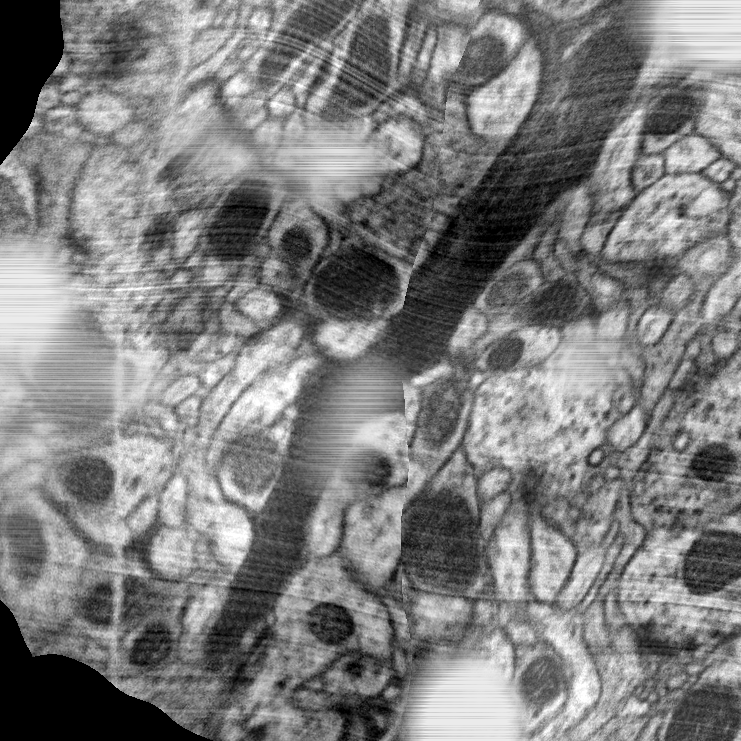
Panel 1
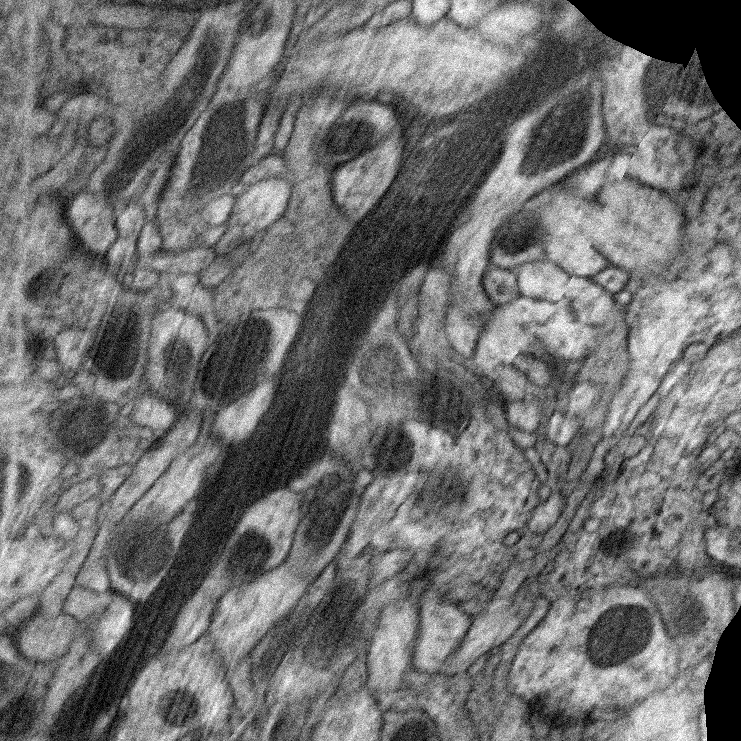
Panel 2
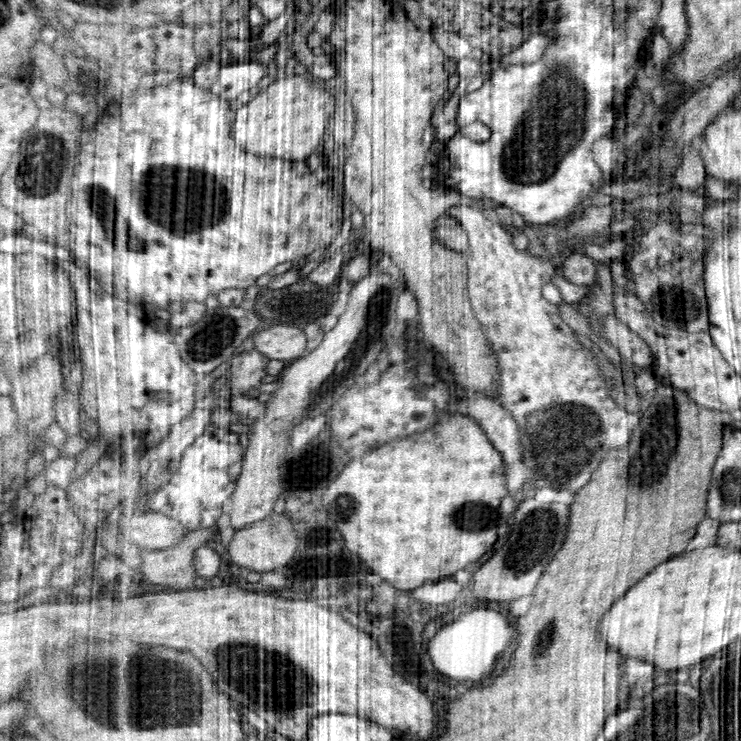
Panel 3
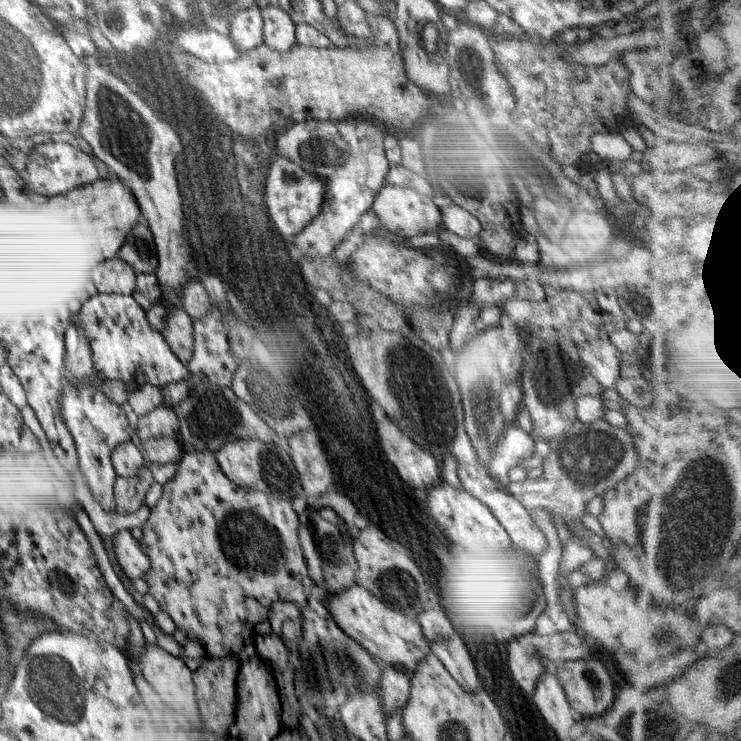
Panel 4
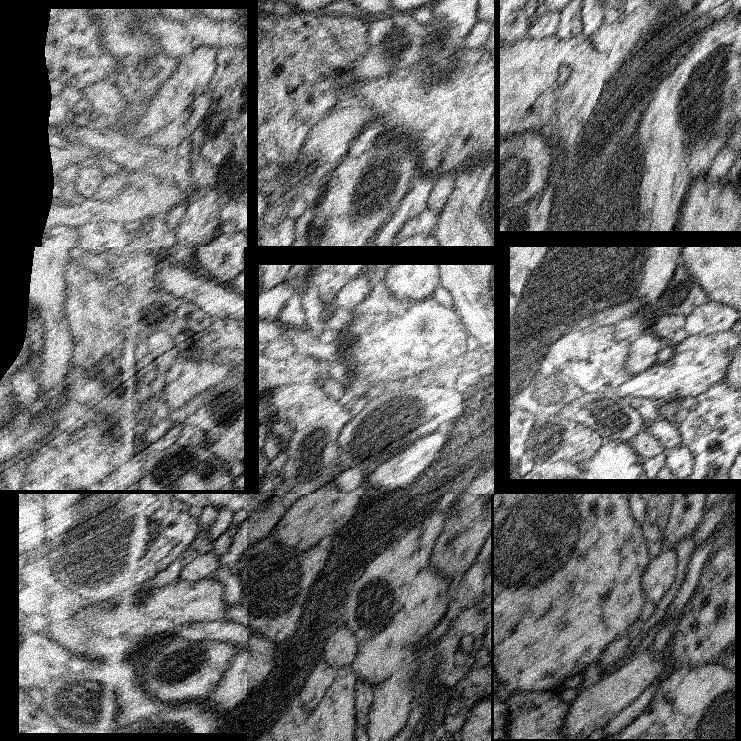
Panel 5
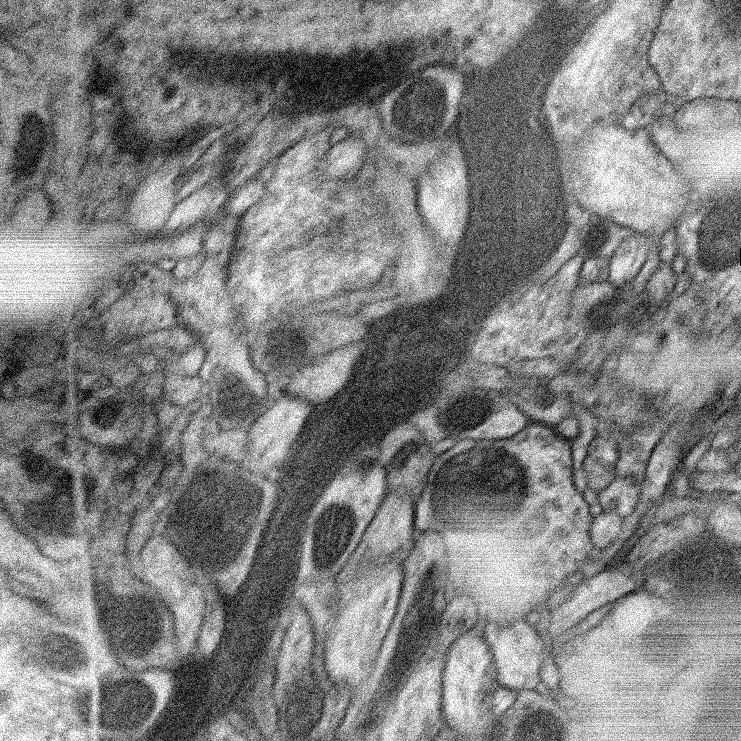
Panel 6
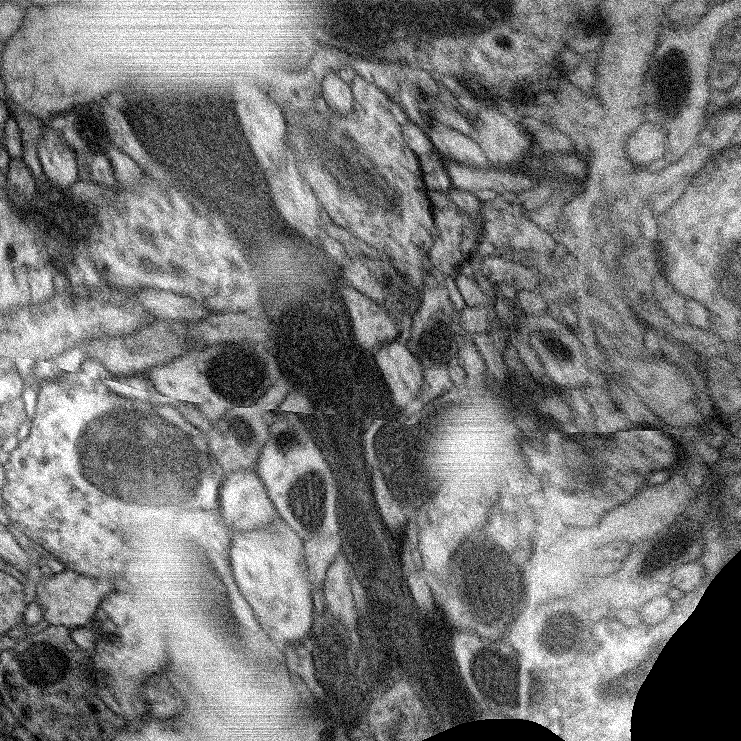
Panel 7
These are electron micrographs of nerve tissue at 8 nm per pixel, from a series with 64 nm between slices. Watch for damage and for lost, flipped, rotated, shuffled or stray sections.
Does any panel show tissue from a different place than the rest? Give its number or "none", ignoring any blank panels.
3

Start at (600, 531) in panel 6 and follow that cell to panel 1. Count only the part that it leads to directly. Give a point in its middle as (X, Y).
(621, 436)

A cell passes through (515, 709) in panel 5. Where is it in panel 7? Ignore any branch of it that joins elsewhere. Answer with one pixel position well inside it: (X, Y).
(66, 595)

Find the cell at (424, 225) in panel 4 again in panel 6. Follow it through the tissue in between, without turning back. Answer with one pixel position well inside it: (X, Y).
(344, 160)

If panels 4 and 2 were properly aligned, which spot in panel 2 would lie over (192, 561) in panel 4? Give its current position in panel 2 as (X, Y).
(496, 516)

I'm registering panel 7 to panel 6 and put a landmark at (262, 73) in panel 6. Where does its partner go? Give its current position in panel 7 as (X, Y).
(416, 23)

